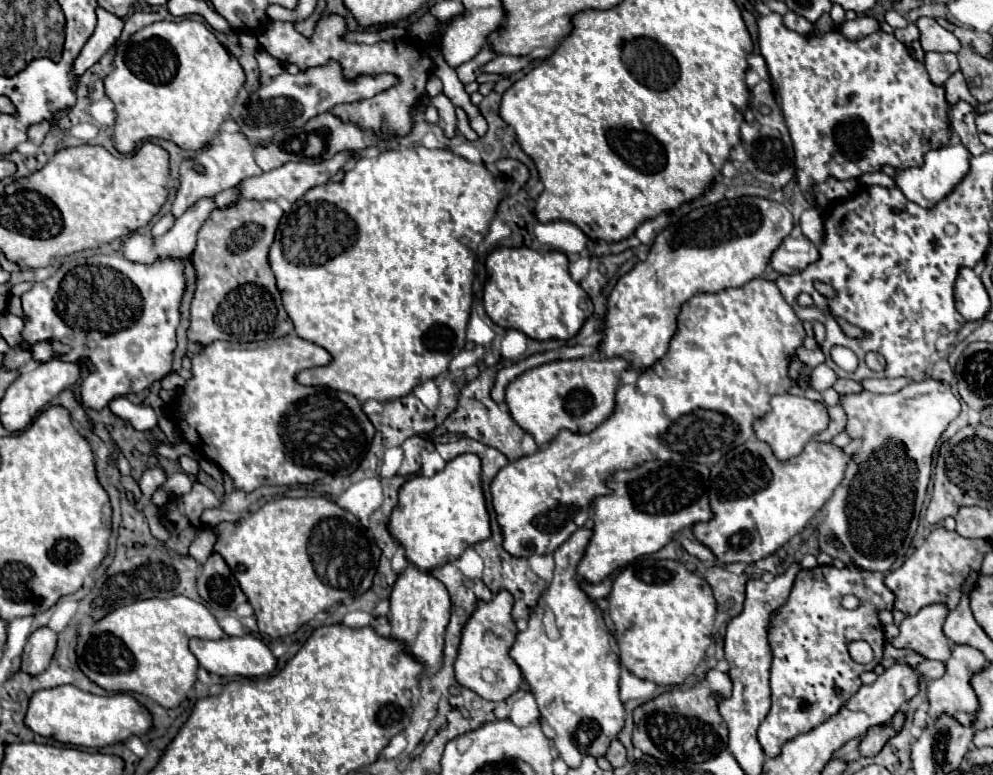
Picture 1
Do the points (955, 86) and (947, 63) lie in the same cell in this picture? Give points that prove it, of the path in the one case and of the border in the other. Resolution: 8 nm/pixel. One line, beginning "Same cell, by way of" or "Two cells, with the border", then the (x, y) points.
Two cells, with the border (944, 87), (944, 85), (947, 83), (947, 80), (955, 72), (960, 71)

